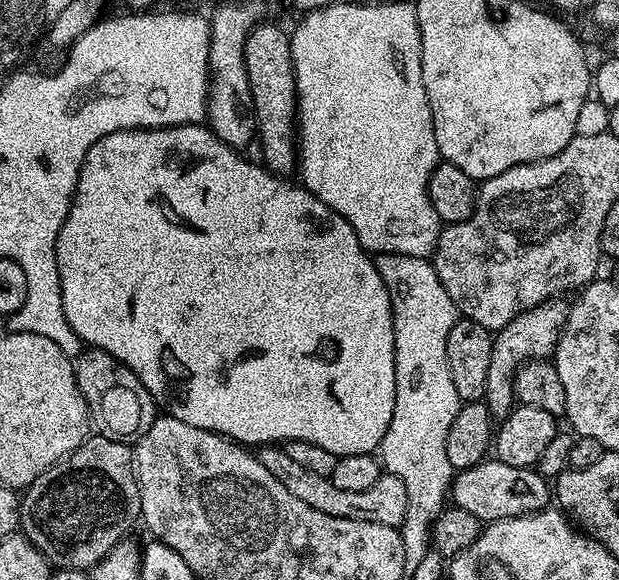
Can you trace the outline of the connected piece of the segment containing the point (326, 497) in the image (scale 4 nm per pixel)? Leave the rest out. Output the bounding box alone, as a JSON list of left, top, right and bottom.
[256,444,408,527]

